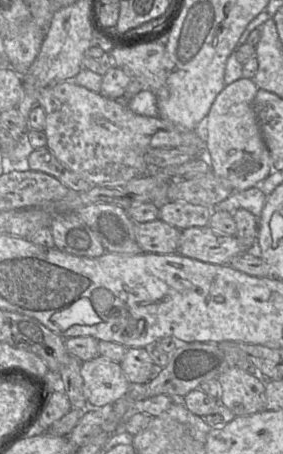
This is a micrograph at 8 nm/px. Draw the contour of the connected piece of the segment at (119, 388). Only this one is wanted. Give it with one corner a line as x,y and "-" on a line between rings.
98,356
81,363
84,394
91,408
109,407
128,394
128,382
119,363

